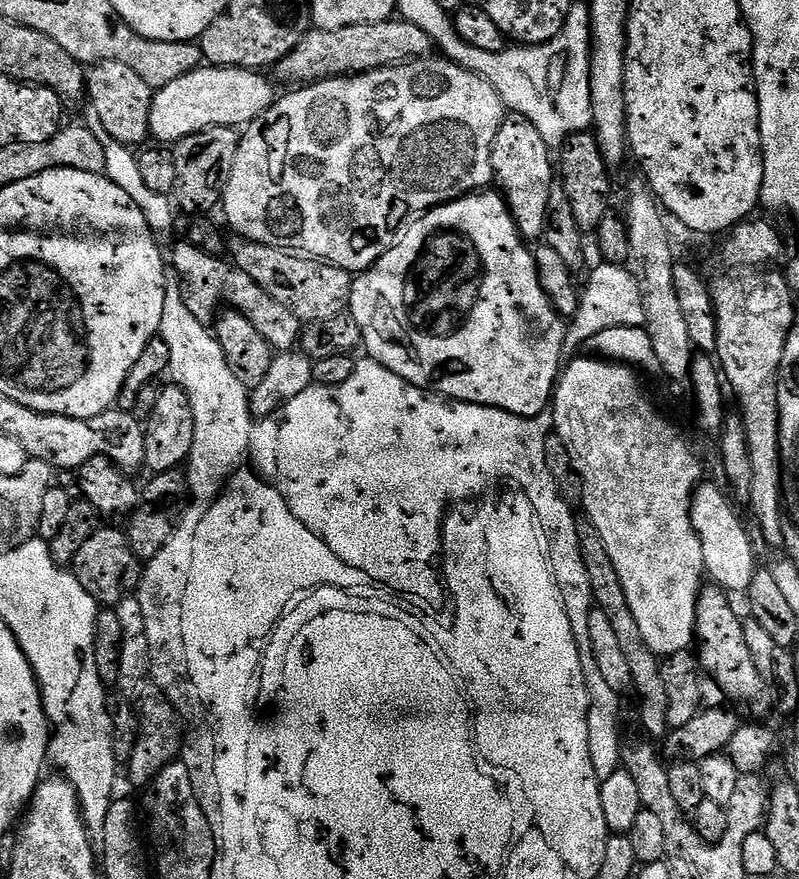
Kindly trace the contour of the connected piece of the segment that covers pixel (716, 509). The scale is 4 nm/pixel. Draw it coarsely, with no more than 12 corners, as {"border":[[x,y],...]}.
{"border":[[709,482],[692,497],[704,566],[725,593],[757,575],[752,540]]}

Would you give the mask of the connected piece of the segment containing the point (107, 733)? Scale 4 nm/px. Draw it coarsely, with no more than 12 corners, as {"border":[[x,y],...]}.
{"border":[[115,719],[54,734],[89,825],[114,807]]}

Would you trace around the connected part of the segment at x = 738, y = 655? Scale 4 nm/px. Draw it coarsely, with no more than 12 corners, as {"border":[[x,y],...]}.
{"border":[[719,587],[698,608],[699,667],[732,700],[766,682]]}

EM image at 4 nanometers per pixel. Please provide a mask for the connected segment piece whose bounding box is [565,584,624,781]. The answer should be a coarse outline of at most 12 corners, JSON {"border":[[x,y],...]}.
{"border":[[593,587],[565,591],[588,698],[590,762],[600,781],[620,770],[621,695],[590,641]]}

